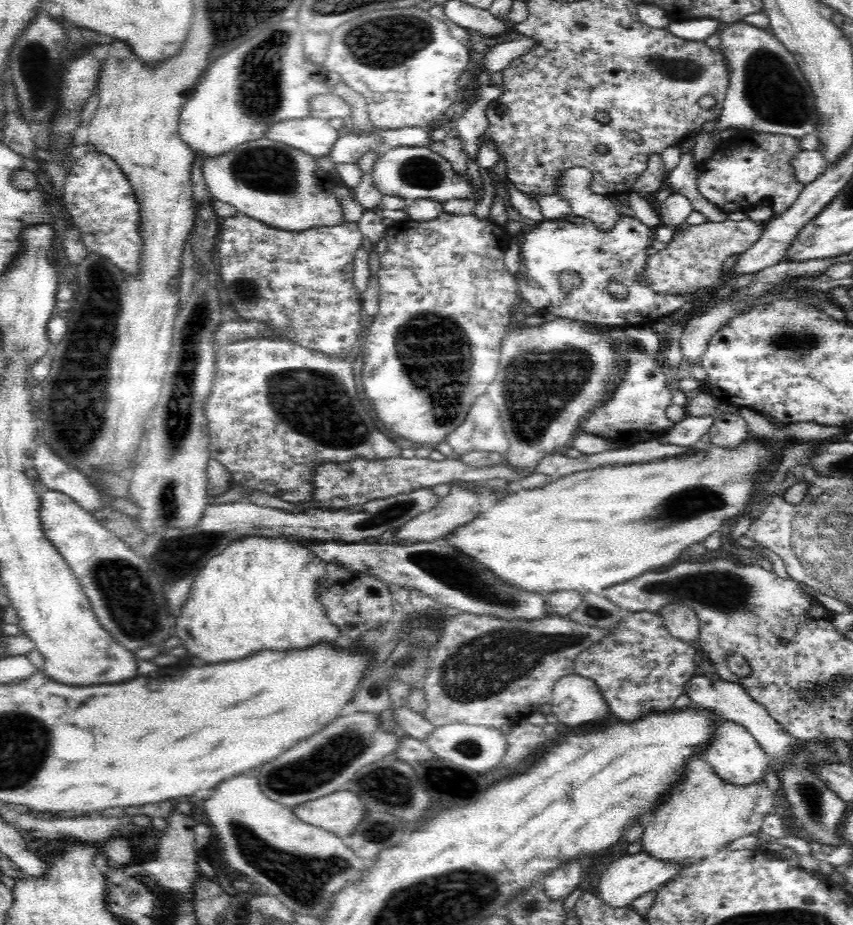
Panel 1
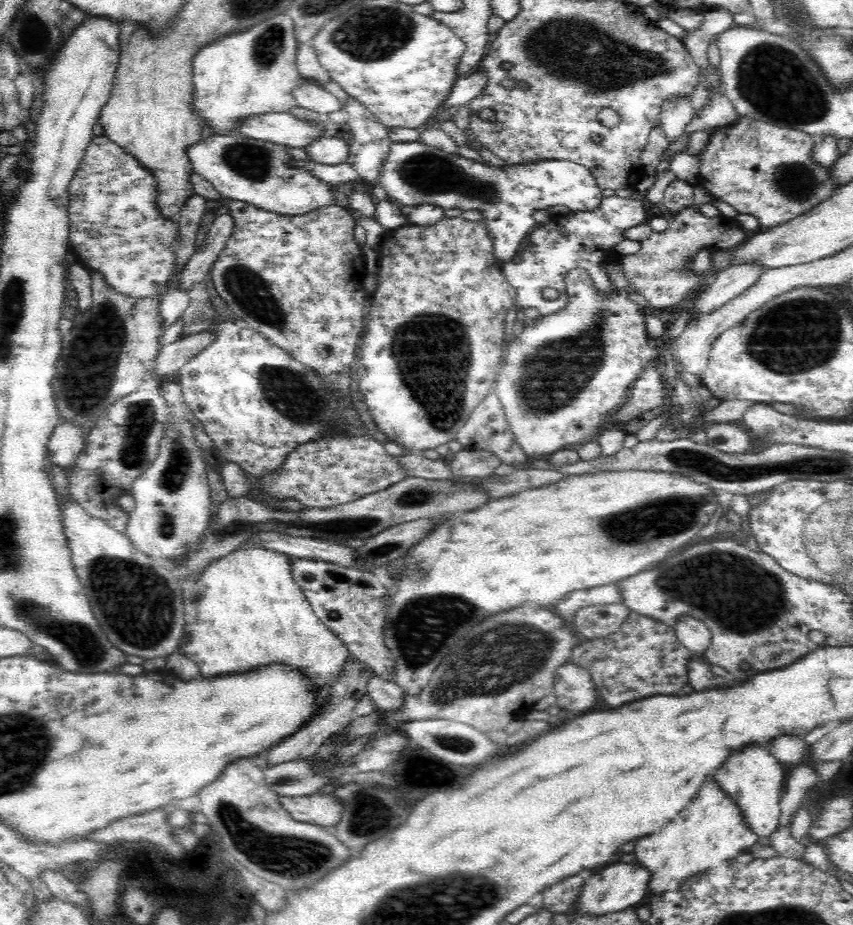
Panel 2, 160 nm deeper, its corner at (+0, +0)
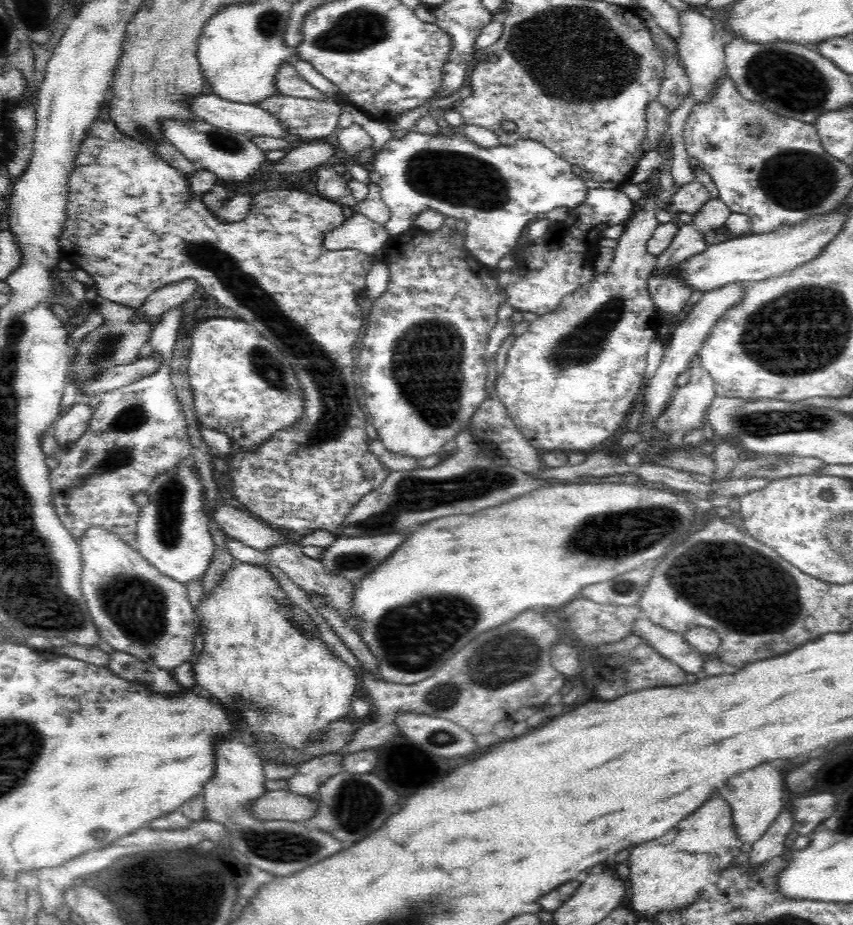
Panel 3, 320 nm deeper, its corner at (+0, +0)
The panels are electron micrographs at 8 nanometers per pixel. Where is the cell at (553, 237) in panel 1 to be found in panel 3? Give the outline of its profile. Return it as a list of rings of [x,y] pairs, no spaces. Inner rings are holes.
[[[587,188],[587,198],[582,204],[570,207],[567,210],[567,218],[563,221],[556,221],[550,224],[550,228],[542,238],[534,240],[526,240],[520,242],[524,244],[519,253],[516,253],[515,265],[507,270],[499,269],[498,283],[505,292],[506,303],[513,306],[514,309],[524,312],[534,312],[537,315],[545,315],[558,308],[559,302],[567,294],[572,294],[574,290],[580,288],[582,284],[586,284],[594,278],[596,271],[594,270],[594,255],[599,249],[599,240],[602,238],[600,233],[614,224],[624,224],[624,222],[632,217],[634,212],[634,201],[631,200],[622,191],[608,188]]]

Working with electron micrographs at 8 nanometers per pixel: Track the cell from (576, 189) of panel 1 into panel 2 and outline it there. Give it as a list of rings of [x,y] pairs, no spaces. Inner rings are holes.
[[[422,141],[393,143],[390,152],[380,170],[380,186],[396,204],[415,207],[420,204],[432,204],[442,208],[460,208],[476,210],[484,218],[488,234],[493,240],[493,255],[503,263],[511,260],[520,250],[524,238],[536,225],[534,212],[550,206],[567,206],[570,212],[591,211],[599,207],[602,189],[597,185],[591,171],[580,164],[568,160],[542,160],[530,164],[504,164],[502,168],[491,166],[487,162],[476,162],[461,155],[430,146]]]

